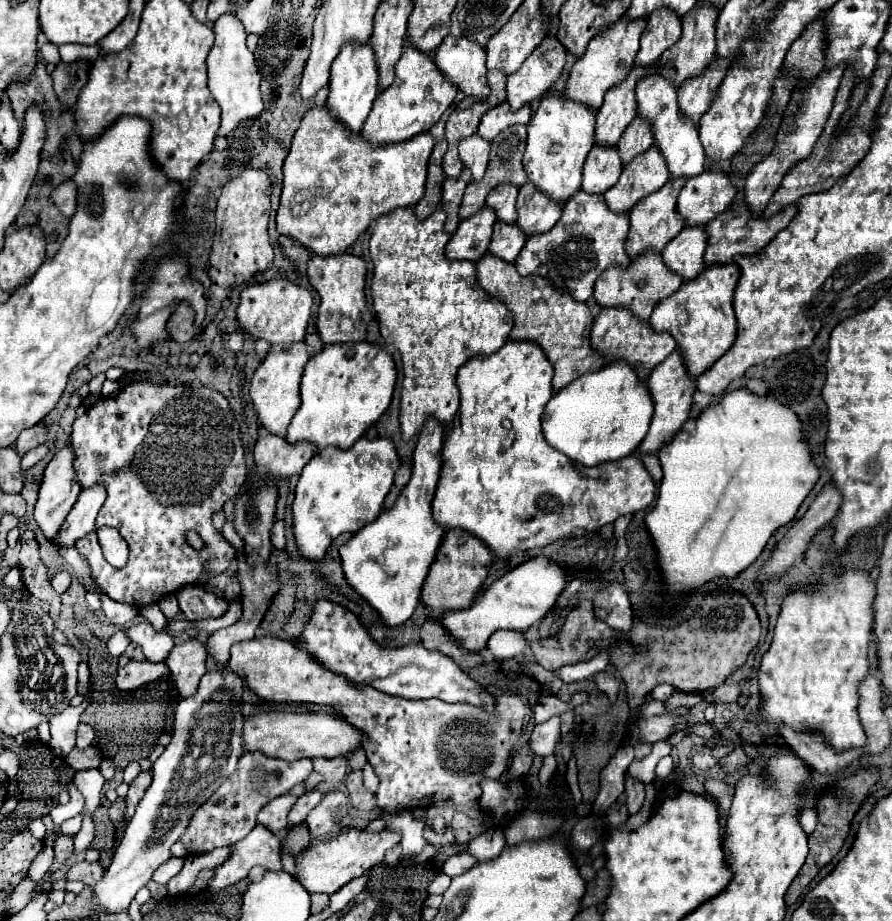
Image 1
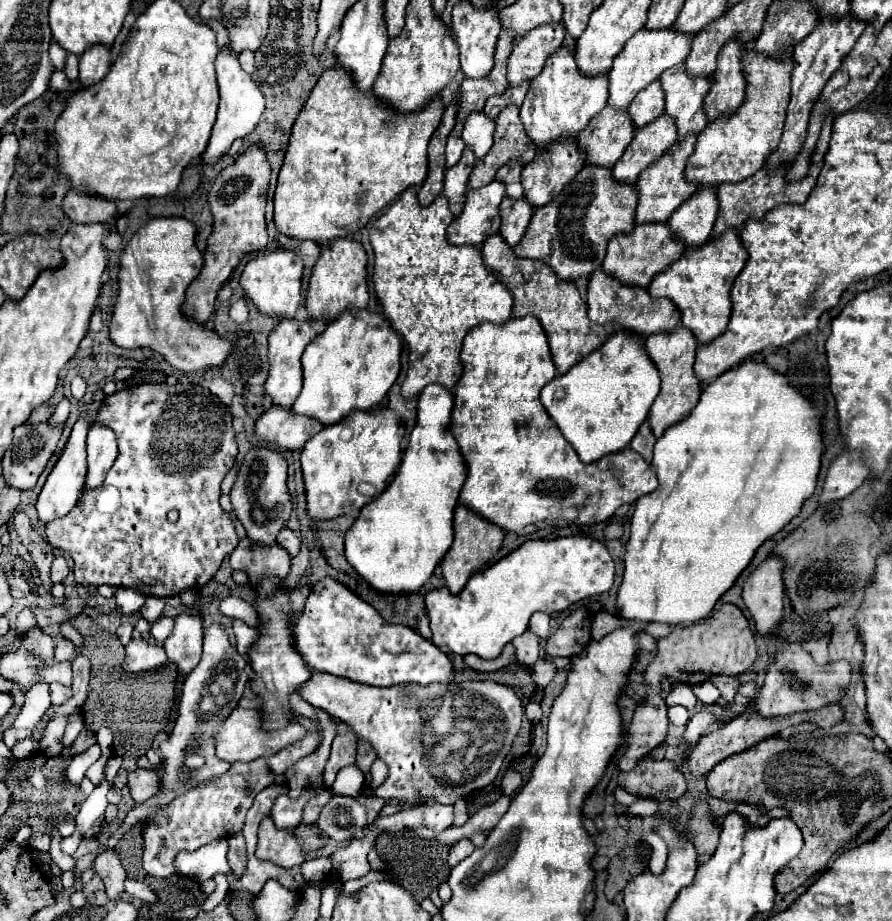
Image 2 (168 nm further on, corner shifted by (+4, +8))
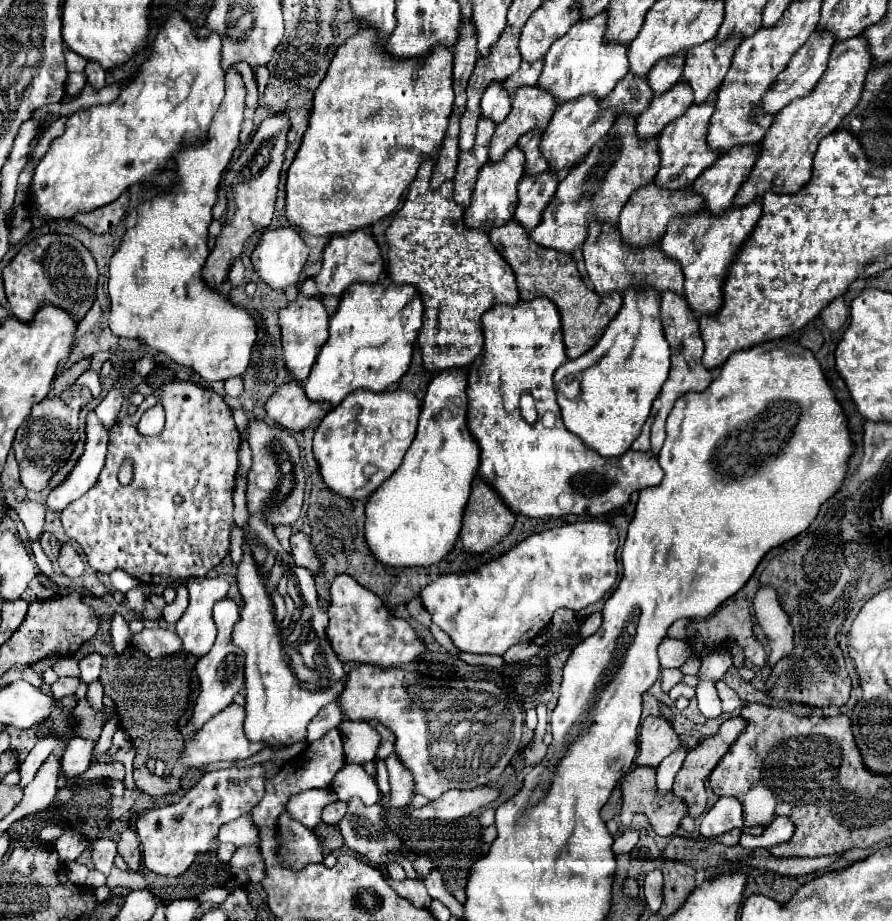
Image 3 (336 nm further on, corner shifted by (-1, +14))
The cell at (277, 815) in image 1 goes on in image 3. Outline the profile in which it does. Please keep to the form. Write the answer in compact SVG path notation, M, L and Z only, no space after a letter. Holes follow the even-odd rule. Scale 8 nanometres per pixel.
M313 789L313 791L297 793L295 797L289 799L287 813L305 827L315 829L321 823L321 809L333 801L337 801L333 789Z

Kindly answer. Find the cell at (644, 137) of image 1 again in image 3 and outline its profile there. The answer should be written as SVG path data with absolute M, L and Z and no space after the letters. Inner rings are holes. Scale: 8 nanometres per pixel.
M681 53L679 57L671 57L669 61L661 61L661 65L655 65L649 71L647 83L653 91L653 95L663 95L681 81L683 63L685 63L685 53Z

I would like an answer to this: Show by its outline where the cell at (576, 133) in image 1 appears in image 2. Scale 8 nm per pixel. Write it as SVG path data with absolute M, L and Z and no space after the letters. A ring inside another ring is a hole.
M562 45L548 57L540 75L530 81L520 117L528 137L532 137L532 141L538 145L538 151L544 151L546 145L554 143L562 135L576 137L608 103L608 73L600 73L596 77L582 75L574 55L574 47Z

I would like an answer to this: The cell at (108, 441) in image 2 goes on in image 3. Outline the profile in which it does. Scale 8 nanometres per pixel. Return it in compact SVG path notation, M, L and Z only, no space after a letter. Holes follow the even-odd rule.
M117 385L117 387L111 387L111 391L105 395L105 399L95 407L95 413L97 413L99 421L105 425L105 429L111 431L113 423L117 423L117 415L119 415L123 401L125 401L125 395L121 393L121 389Z

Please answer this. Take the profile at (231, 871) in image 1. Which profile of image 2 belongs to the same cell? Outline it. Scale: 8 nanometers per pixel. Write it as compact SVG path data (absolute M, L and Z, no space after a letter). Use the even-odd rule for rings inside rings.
M270 817L260 823L256 857L264 861L272 861L284 869L290 869L306 861L294 833L286 829L276 829Z

